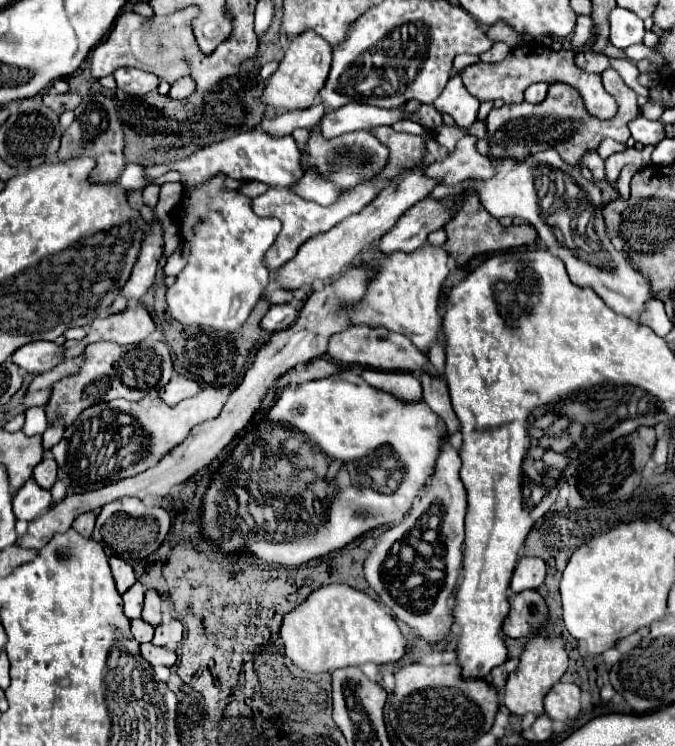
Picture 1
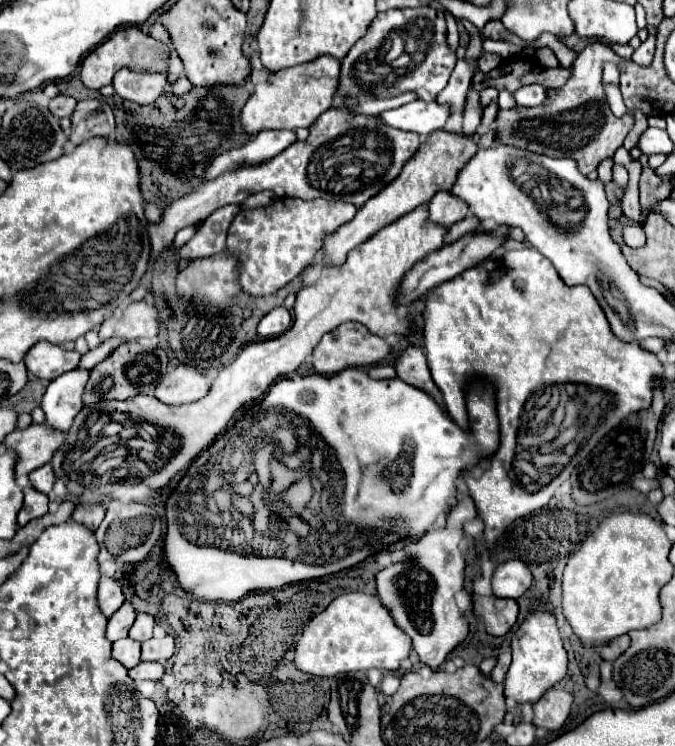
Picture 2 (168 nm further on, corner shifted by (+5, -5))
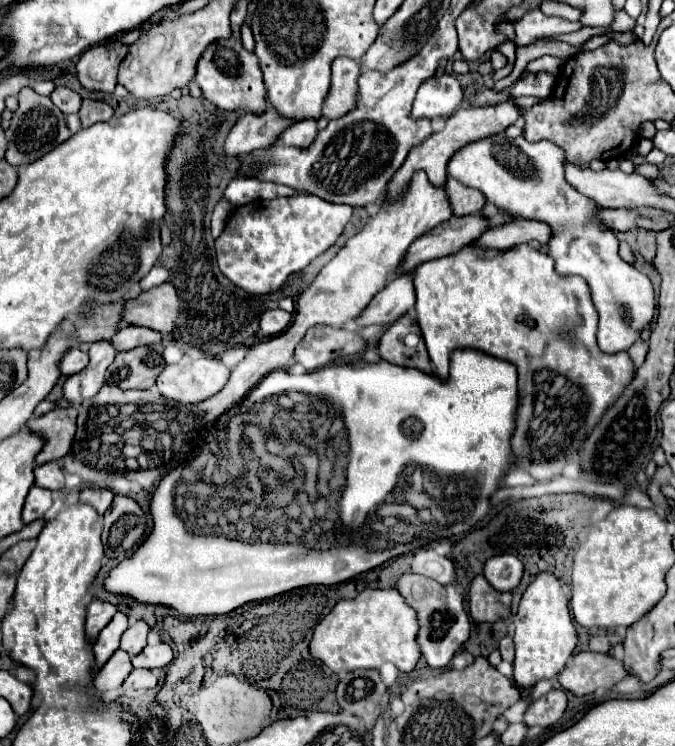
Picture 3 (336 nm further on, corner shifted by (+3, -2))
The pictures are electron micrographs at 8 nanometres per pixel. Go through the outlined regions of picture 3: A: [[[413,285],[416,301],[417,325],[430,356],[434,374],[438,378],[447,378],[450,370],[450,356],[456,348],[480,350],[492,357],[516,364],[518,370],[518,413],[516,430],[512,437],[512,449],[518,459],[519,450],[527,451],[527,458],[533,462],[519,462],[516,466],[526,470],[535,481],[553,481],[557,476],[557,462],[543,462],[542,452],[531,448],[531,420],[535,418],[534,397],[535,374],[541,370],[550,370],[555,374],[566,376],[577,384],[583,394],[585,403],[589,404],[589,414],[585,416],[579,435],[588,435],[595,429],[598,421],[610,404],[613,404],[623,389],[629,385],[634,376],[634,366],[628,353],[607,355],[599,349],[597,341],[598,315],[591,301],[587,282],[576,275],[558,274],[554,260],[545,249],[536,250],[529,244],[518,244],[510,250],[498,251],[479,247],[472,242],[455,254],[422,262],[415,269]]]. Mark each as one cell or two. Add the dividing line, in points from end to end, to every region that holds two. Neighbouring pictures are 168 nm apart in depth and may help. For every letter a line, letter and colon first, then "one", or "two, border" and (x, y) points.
A: one

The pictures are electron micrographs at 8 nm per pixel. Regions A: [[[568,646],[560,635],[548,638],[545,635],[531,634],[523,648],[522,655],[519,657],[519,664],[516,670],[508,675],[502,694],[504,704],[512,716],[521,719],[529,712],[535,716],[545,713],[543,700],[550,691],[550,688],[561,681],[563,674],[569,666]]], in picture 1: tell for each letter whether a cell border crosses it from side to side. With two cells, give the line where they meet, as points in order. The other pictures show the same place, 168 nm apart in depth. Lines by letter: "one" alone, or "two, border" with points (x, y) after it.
A: one

